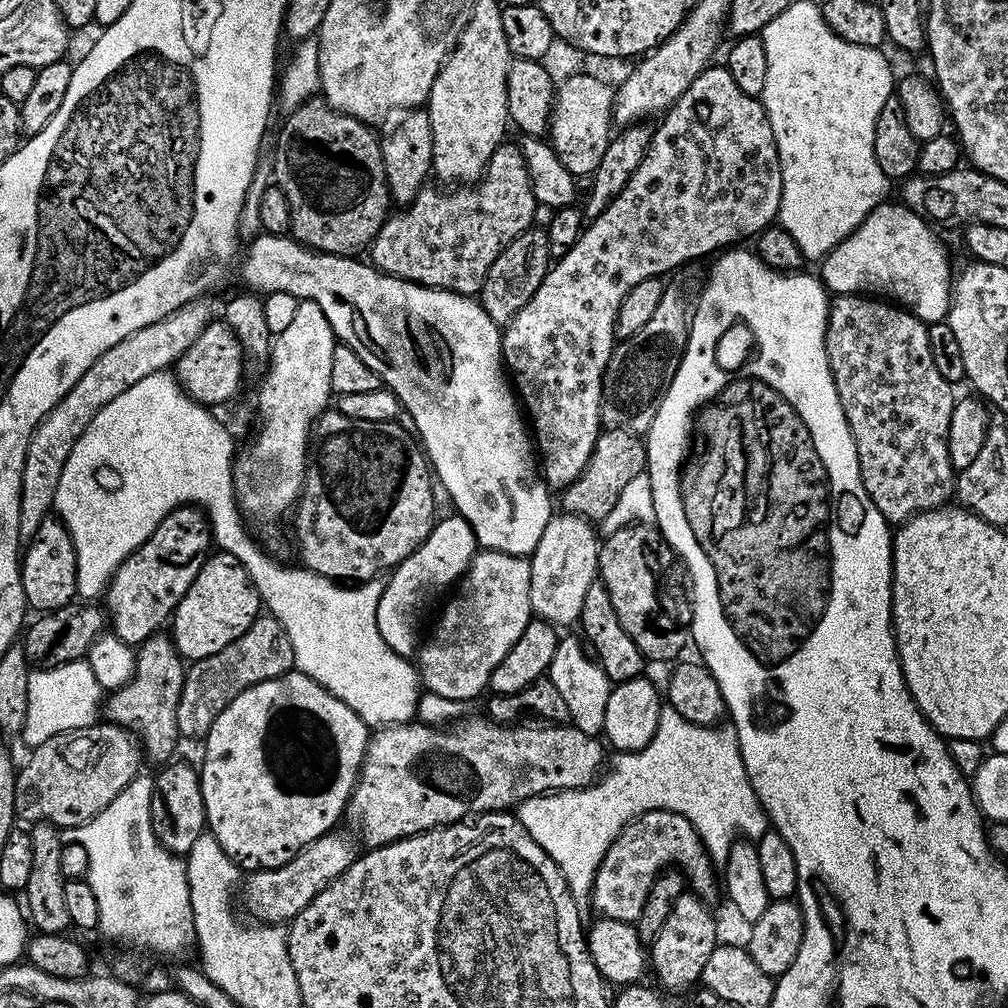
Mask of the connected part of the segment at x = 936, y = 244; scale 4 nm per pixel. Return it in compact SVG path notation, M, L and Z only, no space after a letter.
M882 202L845 240L838 242L819 265L819 279L832 294L879 294L891 297L897 305L912 312L925 324L941 323L948 315L950 293L954 287L953 273L948 273L948 252L935 236L933 225L914 214L903 203Z

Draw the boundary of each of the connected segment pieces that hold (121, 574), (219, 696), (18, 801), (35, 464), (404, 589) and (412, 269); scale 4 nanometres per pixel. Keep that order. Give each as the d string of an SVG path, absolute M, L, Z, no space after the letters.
M185 506L166 514L166 518L162 518L154 534L150 534L150 538L146 538L146 542L142 542L138 550L131 552L120 563L118 570L112 576L112 581L108 583L102 600L103 603L108 603L106 616L110 621L110 631L118 638L122 638L122 642L133 646L142 645L149 638L157 635L163 629L160 627L163 624L165 627L171 621L172 611L178 606L178 602L182 602L186 590L190 590L198 570L202 570L204 561L208 559L213 544L210 521L199 507Z
M270 615L257 616L250 630L246 630L246 634L238 634L230 646L222 646L218 654L210 654L210 658L194 660L187 665L182 694L178 698L177 733L188 740L195 736L207 737L218 714L222 714L222 710L226 710L226 706L234 702L238 694L250 690L250 686L258 682L273 680L291 672L293 668L294 650L284 627Z
M95 722L86 728L66 730L33 747L32 757L19 765L14 786L14 810L21 821L52 824L57 830L77 828L90 822L114 798L124 795L124 787L141 771L142 748L127 728Z
M194 299L166 318L150 322L150 326L142 326L142 330L134 330L134 334L126 334L122 342L110 346L106 354L99 356L94 366L90 366L90 370L86 370L86 374L74 382L70 394L66 394L66 398L62 398L62 402L58 402L54 410L42 418L28 439L26 462L22 466L22 494L18 510L21 541L30 539L34 530L49 519L58 494L58 482L62 478L62 466L66 458L70 458L74 442L78 442L82 430L90 426L95 416L100 415L102 406L106 406L106 402L114 402L118 394L126 394L126 390L142 382L142 378L171 369L178 357L192 345L194 338L202 334L202 330L213 320L212 304L204 299Z
M451 515L445 520L444 517L437 519L432 525L430 534L422 542L422 546L418 546L414 554L410 554L391 569L382 590L382 598L378 598L376 611L378 634L382 634L386 646L390 646L390 650L394 650L394 654L399 656L408 658L417 651L422 640L420 615L423 614L424 607L439 592L447 593L464 575L472 559L476 557L478 545L474 530L463 516Z
M505 142L494 150L484 175L475 186L456 186L449 192L452 192L449 196L440 196L438 189L425 186L412 199L411 204L396 210L400 212L393 211L372 239L370 263L381 272L403 280L412 280L427 288L441 288L460 296L475 297L490 266L494 266L494 258L498 258L498 254L502 254L505 246L518 238L518 234L533 227L535 220L532 219L536 216L538 205L528 167L524 164L524 155L515 143Z

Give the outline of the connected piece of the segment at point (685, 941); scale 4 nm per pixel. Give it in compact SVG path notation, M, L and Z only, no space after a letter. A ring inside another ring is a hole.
M695 894L677 896L674 910L670 910L670 918L666 918L662 930L658 930L658 938L654 938L650 946L650 968L651 971L652 968L656 971L661 989L669 988L672 992L680 992L683 988L691 989L699 981L702 970L718 943L716 920L708 908L711 907Z

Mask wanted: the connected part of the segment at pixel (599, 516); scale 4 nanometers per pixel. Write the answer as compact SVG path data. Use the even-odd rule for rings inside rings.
M608 428L601 431L590 454L590 462L578 479L569 488L563 489L563 511L573 516L581 516L589 522L602 521L610 514L610 510L613 510L622 490L634 478L644 474L647 467L648 445L637 433L628 432L625 428Z

